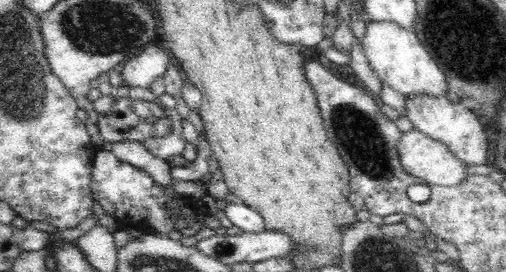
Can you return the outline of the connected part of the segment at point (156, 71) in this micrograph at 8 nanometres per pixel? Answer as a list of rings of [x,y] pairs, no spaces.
[[[161,44],[146,46],[135,58],[124,61],[119,66],[123,84],[129,87],[148,88],[156,78],[166,74],[171,62]]]

